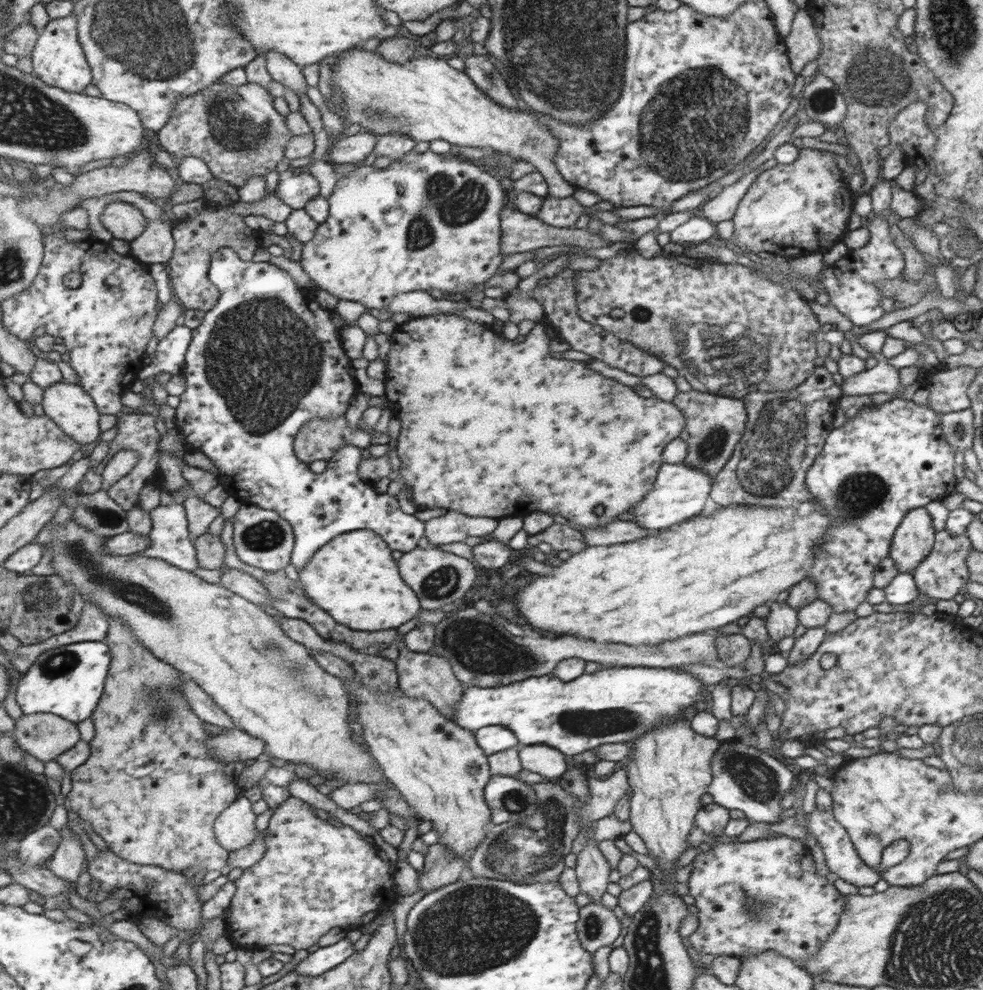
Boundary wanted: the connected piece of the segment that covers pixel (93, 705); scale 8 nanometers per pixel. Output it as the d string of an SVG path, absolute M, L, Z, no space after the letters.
M106 641L76 642L42 653L32 668L21 674L16 700L23 714L51 713L73 723L92 718L104 695L112 669L112 652Z

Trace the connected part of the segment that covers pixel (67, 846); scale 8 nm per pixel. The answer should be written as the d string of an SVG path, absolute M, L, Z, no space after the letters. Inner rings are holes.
M72 832L72 835L63 837L57 847L54 856L47 863L55 876L67 880L69 884L76 885L77 878L81 876L85 862L85 850L79 837Z

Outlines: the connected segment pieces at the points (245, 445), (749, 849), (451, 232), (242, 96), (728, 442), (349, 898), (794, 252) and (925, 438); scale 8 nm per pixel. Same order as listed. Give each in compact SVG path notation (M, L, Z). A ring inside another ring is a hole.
M219 248L211 254L209 280L219 287L219 300L211 310L204 313L200 325L192 330L193 340L186 354L184 370L181 372L187 379L187 391L180 397L175 416L175 426L184 434L190 449L194 452L202 452L215 463L215 466L219 467L221 473L225 476L231 476L235 480L234 486L237 488L239 500L248 504L260 505L261 508L276 510L293 525L297 539L296 547L292 552L292 563L299 571L309 564L319 548L323 548L327 543L331 543L333 539L336 539L337 536L344 535L346 532L360 531L361 529L373 531L388 544L389 548L399 550L402 553L425 545L425 520L421 520L421 516L413 515L414 509L410 509L405 505L402 496L389 496L389 492L386 491L377 492L374 480L359 478L357 465L362 456L365 456L365 452L361 452L361 448L357 448L357 445L345 445L337 451L335 456L327 461L325 471L319 474L312 472L309 464L296 455L296 449L294 448L296 436L310 420L318 417L338 418L338 416L347 412L347 408L351 406L351 400L358 393L361 393L359 384L352 376L351 359L344 349L344 343L339 338L341 328L338 328L334 321L338 316L337 311L321 308L311 293L306 293L304 290L297 288L293 276L284 268L279 268L279 266L269 264L269 262L243 261L237 255L237 252L231 248Z
M698 828L689 832L689 847L701 842L714 843L706 852L695 855L692 870L686 880L690 906L698 918L696 931L687 940L700 954L737 957L751 956L774 950L802 966L833 930L837 930L846 898L832 883L832 877L815 874L812 854L803 843L779 833L766 838L739 842L719 843L717 836L709 836Z
M411 150L411 152L407 152L405 158L399 158L399 160L391 162L386 168L379 168L379 170L375 166L361 164L359 168L339 178L333 195L328 199L330 200L329 218L318 226L317 234L313 240L304 244L305 248L300 262L319 289L326 290L338 299L359 302L373 313L381 308L387 309L392 299L404 292L436 288L440 291L453 292L457 297L460 297L462 291L474 288L476 284L489 280L503 263L503 256L499 254L499 213L501 206L503 206L503 190L499 188L499 182L491 174L487 174L479 166L473 166L473 162L463 162L463 159L451 152L433 154L427 150L423 154L417 154Z
M219 80L212 87L182 100L173 112L172 120L158 132L158 139L164 151L177 161L191 156L201 158L211 168L215 178L241 189L253 177L266 177L286 158L286 146L283 144L277 148L259 146L264 134L269 132L269 128L273 128L273 116L277 116L277 104L273 104L273 99L269 91L259 84L246 83L231 87Z
M690 389L678 392L670 401L684 413L684 430L678 436L685 442L687 454L681 463L701 469L710 477L717 475L738 449L747 426L747 410L741 398L703 393Z
M290 796L275 808L265 841L267 850L262 860L243 870L244 873L234 882L236 892L227 911L226 936L237 943L263 947L289 944L295 950L308 950L331 928L355 928L366 912L381 914L394 901L395 866L383 862L359 832L344 825L335 827L325 819L319 819L311 804L295 796Z
M801 148L791 163L777 163L762 171L740 198L730 218L733 222L730 241L747 253L767 252L785 258L817 253L815 248L829 248L835 236L839 242L852 204L849 188L841 180L833 155L825 150Z
M897 397L885 401L879 406L869 406L859 410L853 418L846 419L841 426L829 431L827 436L824 450L816 456L812 466L808 468L805 474L805 485L807 485L807 497L809 499L812 497L812 500L816 500L816 502L821 502L826 518L831 520L828 526L831 537L820 548L819 555L816 556L811 571L807 571L804 574L804 579L812 580L817 585L817 588L815 588L816 599L829 605L832 608L832 612L851 612L851 610L855 610L857 604L861 604L865 600L865 595L873 588L873 571L879 562L887 556L887 552L890 551L889 544L892 544L892 536L895 534L895 528L899 526L900 520L904 518L905 514L914 508L925 506L931 500L942 499L954 490L955 479L953 477L953 464L955 462L953 461L953 454L956 452L956 449L948 443L943 427L941 427L940 417L937 413L925 405L916 404L915 401Z

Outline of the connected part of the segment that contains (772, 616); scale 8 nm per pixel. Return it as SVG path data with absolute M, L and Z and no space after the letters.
M769 601L769 612L764 618L764 628L767 635L773 642L777 643L785 637L791 637L798 624L795 608L791 608L784 603L778 604Z

